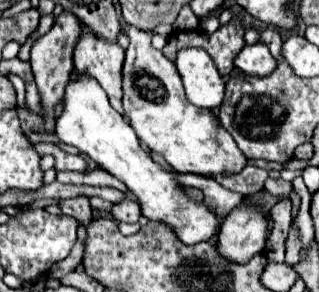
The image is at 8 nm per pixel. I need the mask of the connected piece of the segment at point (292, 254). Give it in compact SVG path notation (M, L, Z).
M292 227L288 237L286 237L286 265L294 267L300 261L300 251L302 251L302 241L300 241L300 233Z

